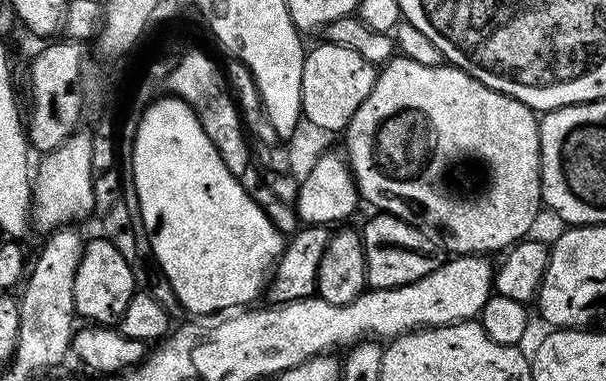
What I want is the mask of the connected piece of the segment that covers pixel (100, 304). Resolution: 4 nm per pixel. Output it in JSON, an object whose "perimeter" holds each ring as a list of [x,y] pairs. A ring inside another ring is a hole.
{"perimeter":[[[107,238],[86,240],[83,256],[77,265],[77,277],[73,277],[73,301],[80,320],[91,325],[114,324],[125,313],[125,305],[135,296],[137,284],[127,261]]]}

